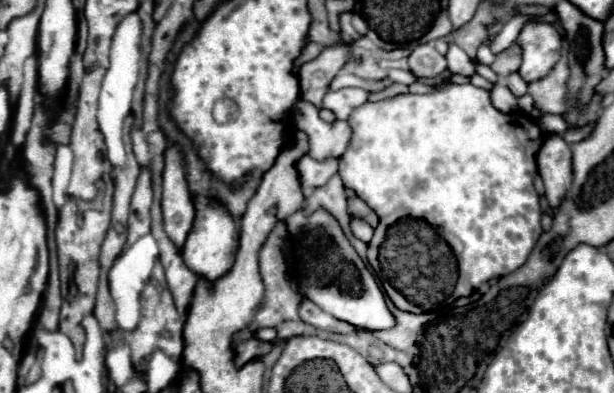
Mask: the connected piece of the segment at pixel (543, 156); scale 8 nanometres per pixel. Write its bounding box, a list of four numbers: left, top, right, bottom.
[537,133,571,209]

